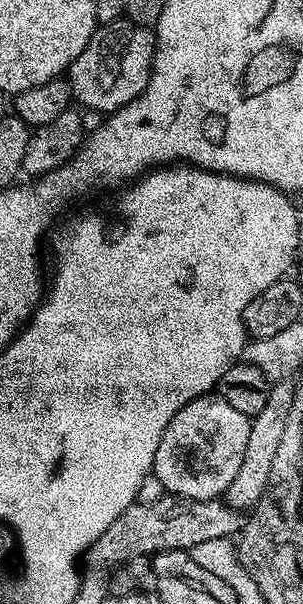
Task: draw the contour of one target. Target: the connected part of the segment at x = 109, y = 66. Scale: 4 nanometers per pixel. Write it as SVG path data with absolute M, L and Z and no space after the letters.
M123 17L115 19L112 23L97 26L95 33L90 37L88 47L78 53L78 57L67 69L66 78L72 87L72 98L81 108L89 107L92 111L111 113L117 111L122 105L134 101L146 89L148 78L152 76L152 62L156 56L156 36L149 28L131 23Z

